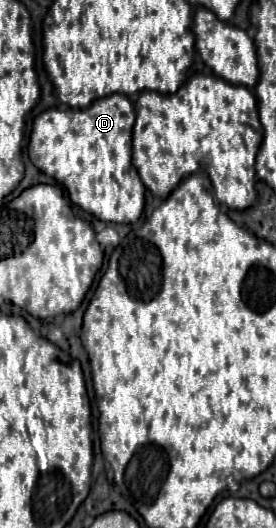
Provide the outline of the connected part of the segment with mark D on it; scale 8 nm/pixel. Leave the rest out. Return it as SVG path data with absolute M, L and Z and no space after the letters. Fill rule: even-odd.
M109 95L95 101L87 109L49 109L35 117L29 139L29 159L45 175L65 187L69 199L83 211L107 223L135 223L145 207L145 185L131 163L131 133L135 107L127 95Z

